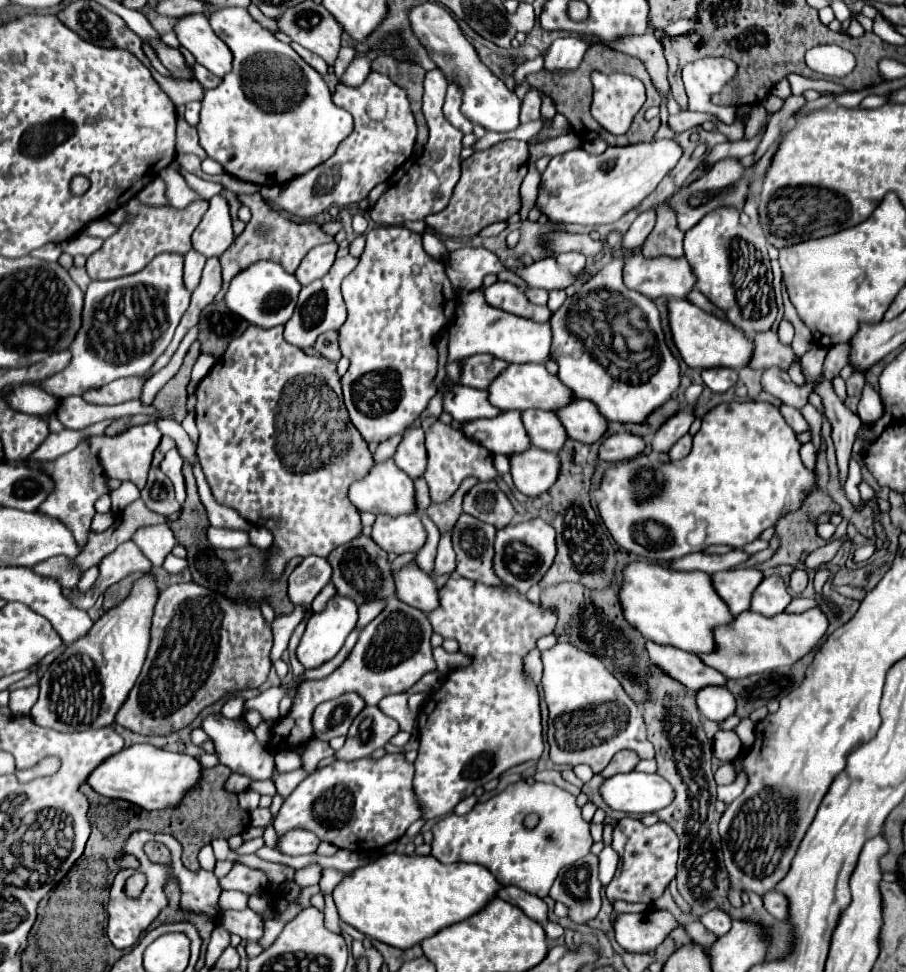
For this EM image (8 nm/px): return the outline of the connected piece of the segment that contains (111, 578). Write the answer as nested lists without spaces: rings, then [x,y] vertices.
[[[133,541],[121,543],[111,555],[107,555],[101,561],[101,565],[99,565],[101,573],[99,573],[99,579],[95,581],[93,589],[89,593],[81,595],[81,599],[77,599],[77,601],[81,601],[81,609],[91,609],[95,605],[97,597],[109,585],[125,579],[127,575],[131,575],[135,571],[149,571],[151,567],[153,567],[151,561],[141,553],[141,549]]]

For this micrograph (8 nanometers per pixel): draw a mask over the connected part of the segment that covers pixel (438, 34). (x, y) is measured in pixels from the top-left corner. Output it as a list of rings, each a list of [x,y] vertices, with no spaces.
[[[425,1],[417,5],[409,13],[411,29],[415,37],[429,49],[431,59],[437,63],[437,67],[447,75],[447,79],[455,79],[463,89],[463,113],[473,121],[483,125],[487,131],[499,131],[507,133],[519,127],[519,109],[521,99],[509,91],[499,77],[495,77],[479,59],[473,45],[463,37],[459,25],[455,19],[443,9],[439,3]]]

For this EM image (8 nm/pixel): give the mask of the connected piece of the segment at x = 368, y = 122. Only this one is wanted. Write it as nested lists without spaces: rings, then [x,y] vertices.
[[[371,71],[359,87],[337,83],[331,99],[337,107],[351,113],[351,135],[339,143],[333,157],[309,173],[295,177],[285,191],[279,187],[265,187],[265,193],[271,193],[271,203],[277,203],[283,211],[301,219],[313,219],[331,205],[343,207],[365,199],[375,185],[385,183],[411,157],[417,139],[417,125],[407,93],[383,73]]]

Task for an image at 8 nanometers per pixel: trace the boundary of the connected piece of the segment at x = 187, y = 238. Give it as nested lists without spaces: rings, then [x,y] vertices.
[[[131,199],[125,209],[131,213],[131,219],[119,227],[119,231],[109,237],[99,251],[87,257],[87,273],[93,281],[117,279],[125,275],[133,275],[141,271],[153,257],[165,251],[173,251],[185,255],[191,249],[191,233],[199,225],[203,213],[207,211],[209,203],[197,201],[191,203],[187,209],[177,211],[175,207],[143,207],[137,199]]]

